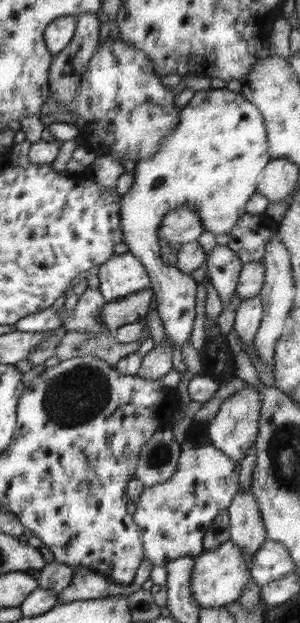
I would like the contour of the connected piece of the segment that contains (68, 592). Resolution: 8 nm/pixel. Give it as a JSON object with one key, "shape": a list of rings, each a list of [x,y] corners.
{"shape":[[[146,559],[137,571],[131,584],[117,584],[115,580],[90,568],[79,565],[73,573],[73,581],[59,593],[59,603],[69,603],[79,600],[97,600],[111,596],[129,596],[142,589],[143,583],[151,578],[153,564]]]}

